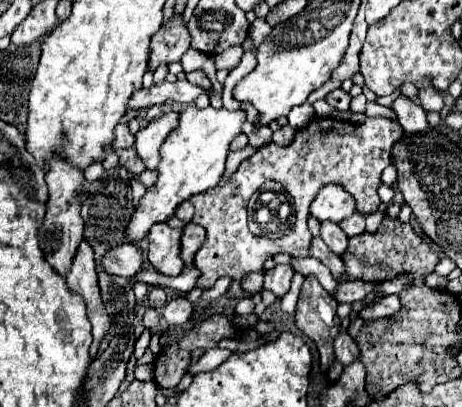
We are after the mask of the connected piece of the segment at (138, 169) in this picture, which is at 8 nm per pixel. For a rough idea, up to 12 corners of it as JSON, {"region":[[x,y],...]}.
{"region":[[134,147],[116,151],[120,165],[132,175],[146,169]]}

